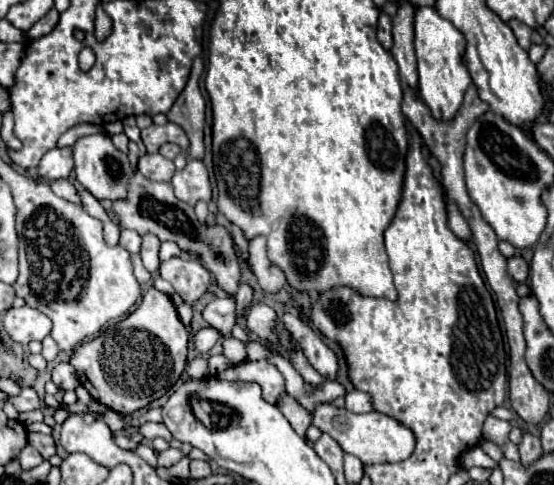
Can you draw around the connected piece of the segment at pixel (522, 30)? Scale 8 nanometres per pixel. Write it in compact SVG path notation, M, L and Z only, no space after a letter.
M514 19L514 21L510 21L508 25L512 27L512 31L514 31L514 35L516 35L518 43L520 43L520 47L528 51L528 49L530 49L530 45L532 45L532 43L530 43L530 33L532 33L532 29L530 29L526 23L516 21L516 19Z

